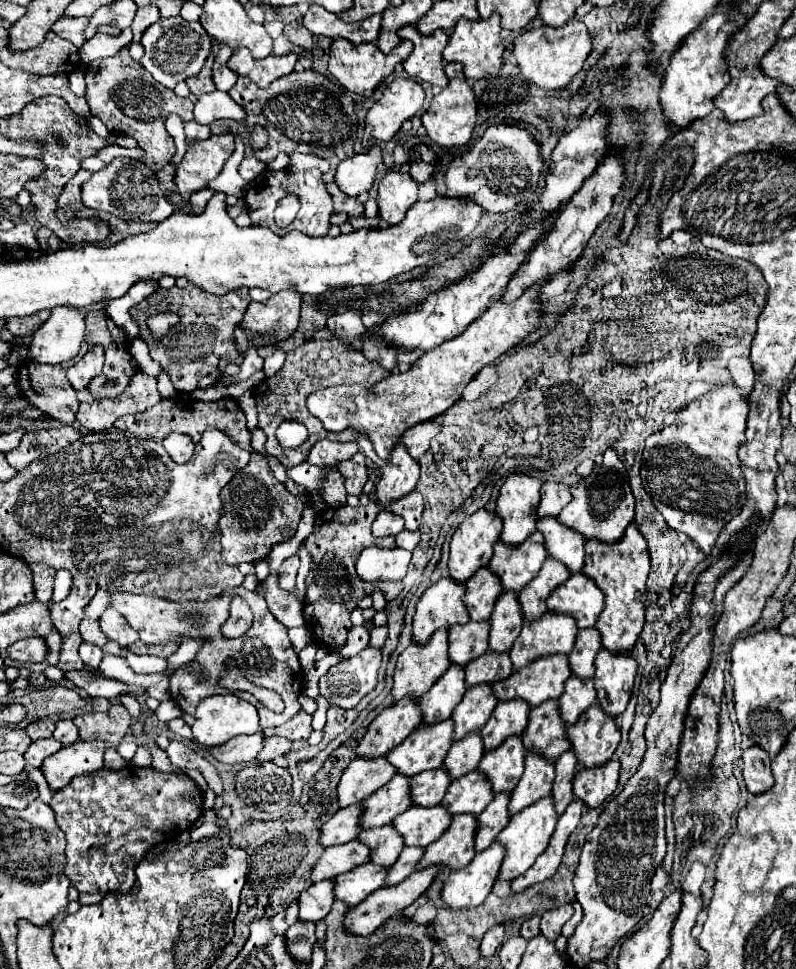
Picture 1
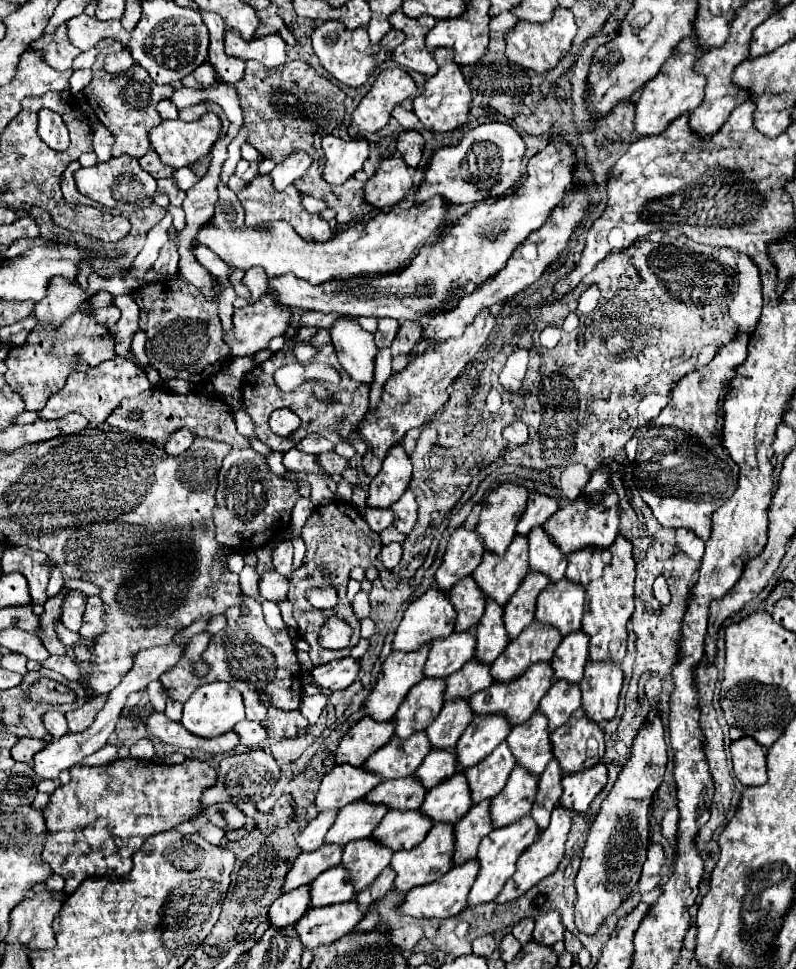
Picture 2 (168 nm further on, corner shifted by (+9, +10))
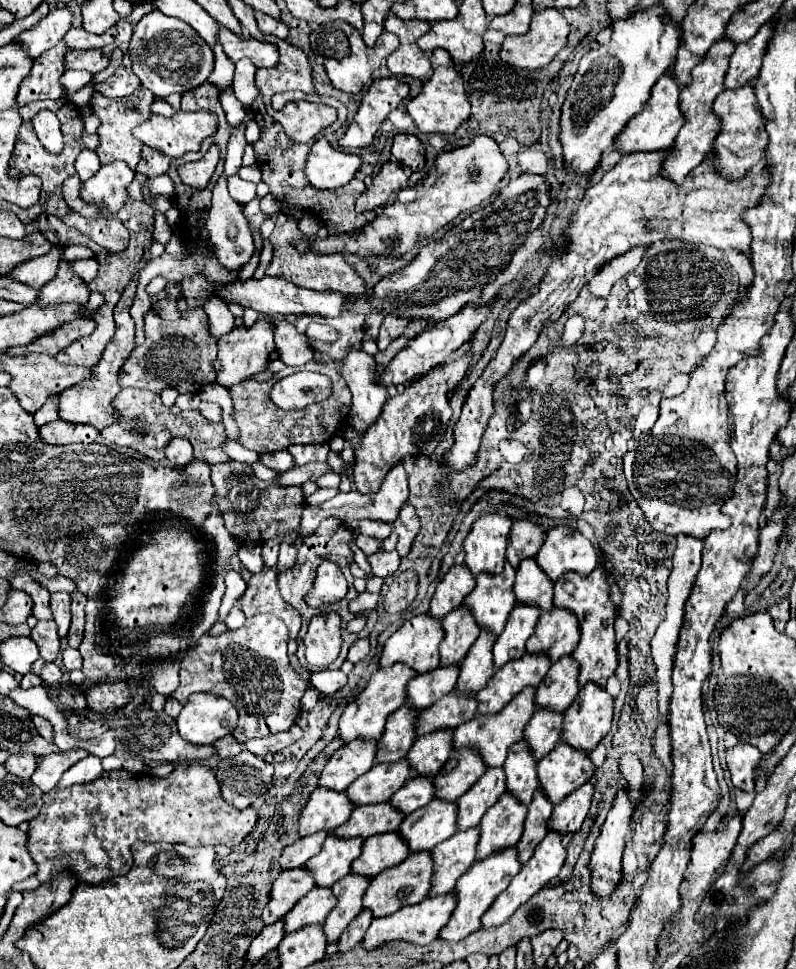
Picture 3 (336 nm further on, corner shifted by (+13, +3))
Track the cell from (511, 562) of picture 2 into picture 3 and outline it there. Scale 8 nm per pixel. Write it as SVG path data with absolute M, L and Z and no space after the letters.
M504 566L502 574L478 574L474 590L466 596L466 604L478 626L490 628L496 636L504 630L506 618L516 604L512 598L512 578L516 570Z

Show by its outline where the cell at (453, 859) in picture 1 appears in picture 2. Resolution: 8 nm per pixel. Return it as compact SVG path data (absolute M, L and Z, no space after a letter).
M432 827L422 843L418 843L410 851L400 851L392 857L390 867L396 873L394 893L406 893L418 885L428 885L440 879L452 867L452 851L454 851L454 831L452 827Z

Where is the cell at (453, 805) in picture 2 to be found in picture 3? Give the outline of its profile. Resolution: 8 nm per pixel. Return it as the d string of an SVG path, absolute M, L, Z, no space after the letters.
M434 798L428 806L408 814L398 832L408 840L412 852L432 850L456 832L456 802Z

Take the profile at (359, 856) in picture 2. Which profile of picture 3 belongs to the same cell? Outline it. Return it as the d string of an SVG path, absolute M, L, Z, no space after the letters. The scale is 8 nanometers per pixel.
M352 872L344 880L336 882L336 886L332 886L332 892L338 898L338 906L328 914L324 922L324 932L328 936L328 942L338 940L344 928L356 918L356 914L360 914L362 910L360 902L368 886L370 878L356 878L356 874Z

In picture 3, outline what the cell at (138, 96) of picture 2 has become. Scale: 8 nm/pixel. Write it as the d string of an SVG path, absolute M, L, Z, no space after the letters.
M140 86L130 96L130 100L132 100L130 104L124 104L122 98L106 98L98 90L94 92L94 96L90 100L92 112L100 118L100 126L98 126L100 146L96 148L96 154L100 158L100 164L110 164L114 160L124 160L134 170L136 164L140 162L140 152L142 152L144 144L132 136L132 128L136 128L138 124L142 124L142 122L146 122L150 118L150 114L152 114L150 112L150 106L154 102L154 94L150 90L146 90L144 86Z

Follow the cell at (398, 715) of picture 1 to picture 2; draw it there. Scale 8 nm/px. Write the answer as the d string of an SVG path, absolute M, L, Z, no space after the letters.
M362 717L352 725L342 737L336 749L336 763L348 763L352 767L362 767L364 761L384 747L392 739L392 721L376 723L372 717Z

